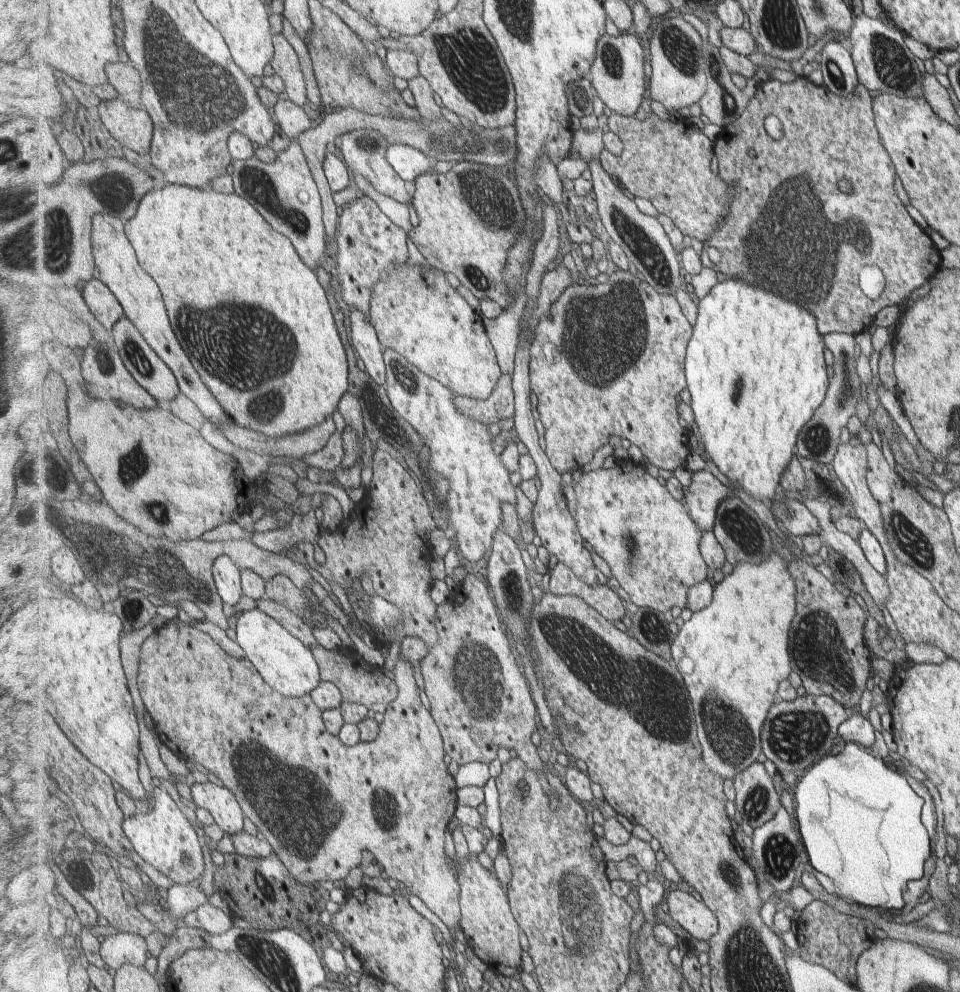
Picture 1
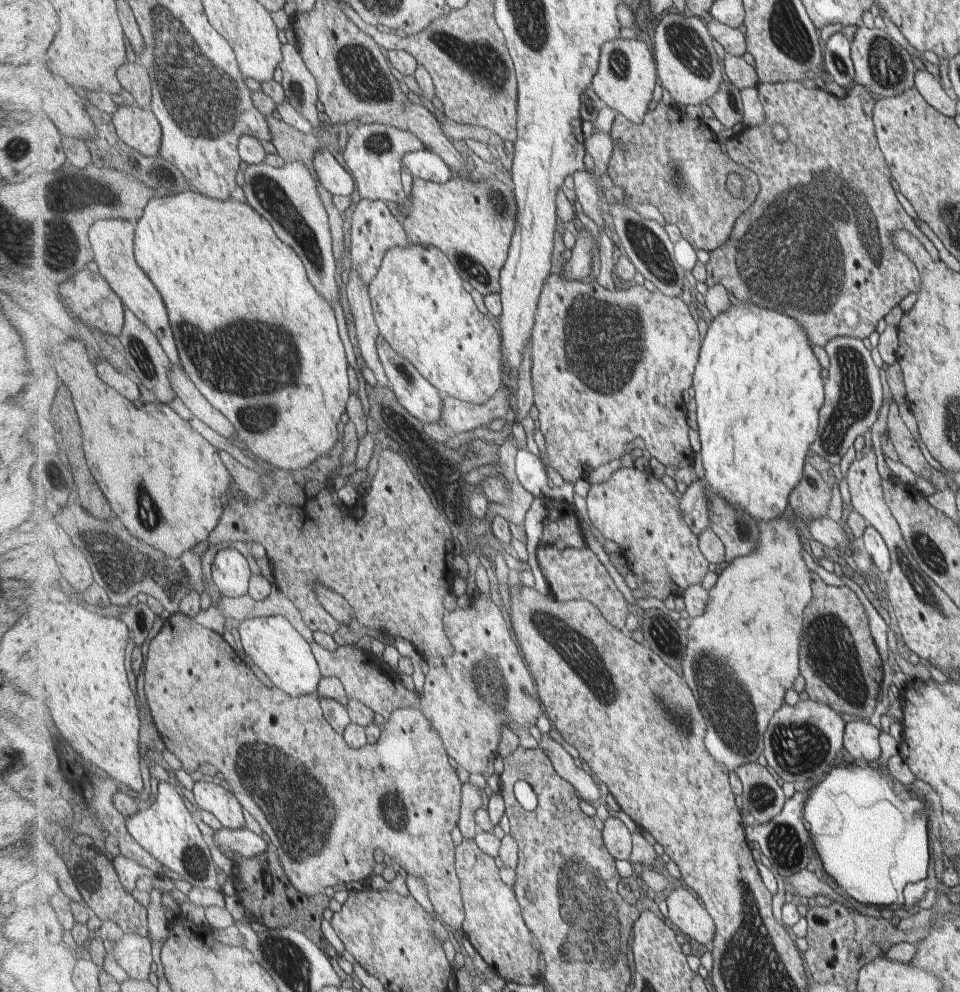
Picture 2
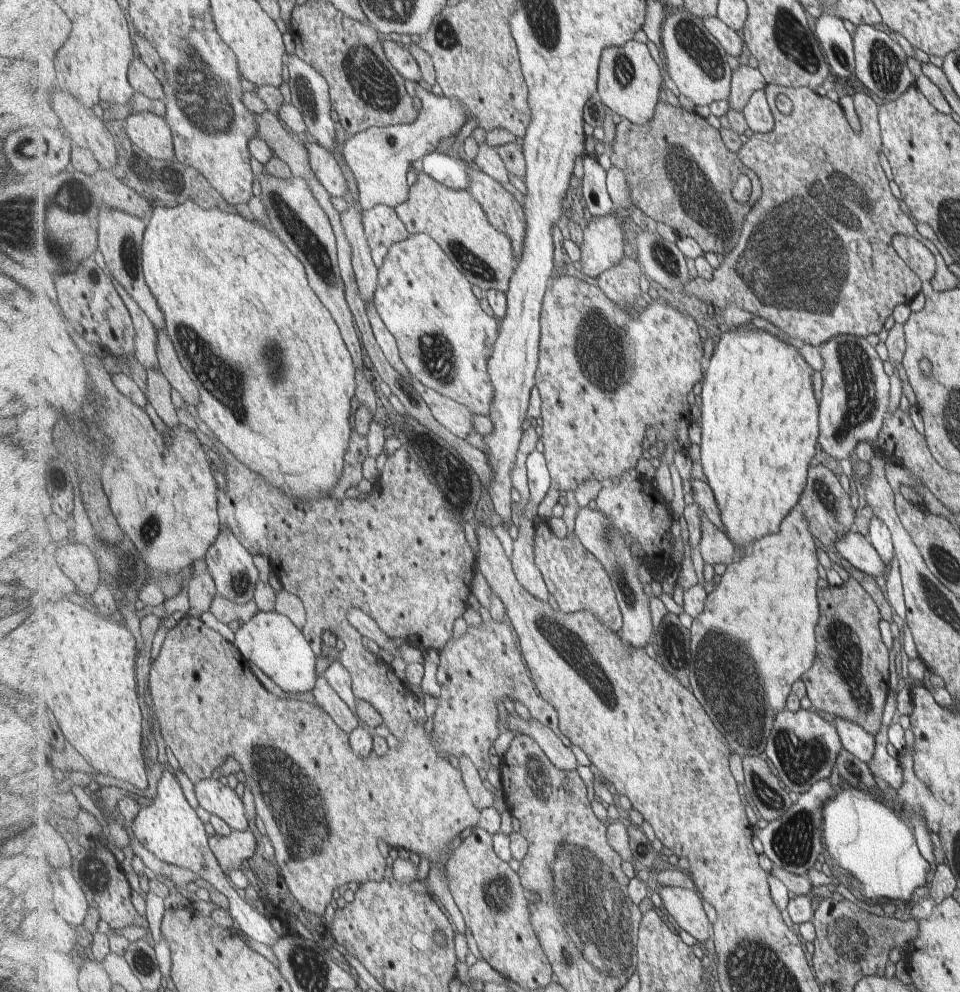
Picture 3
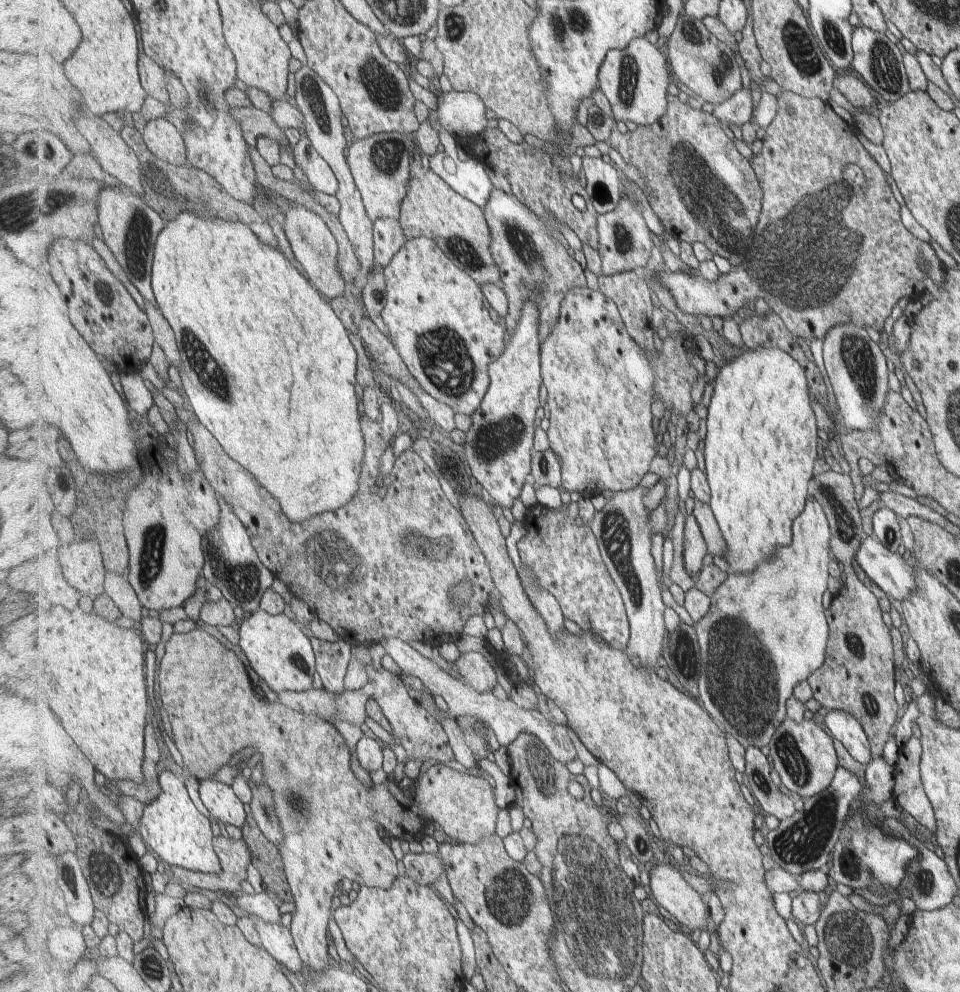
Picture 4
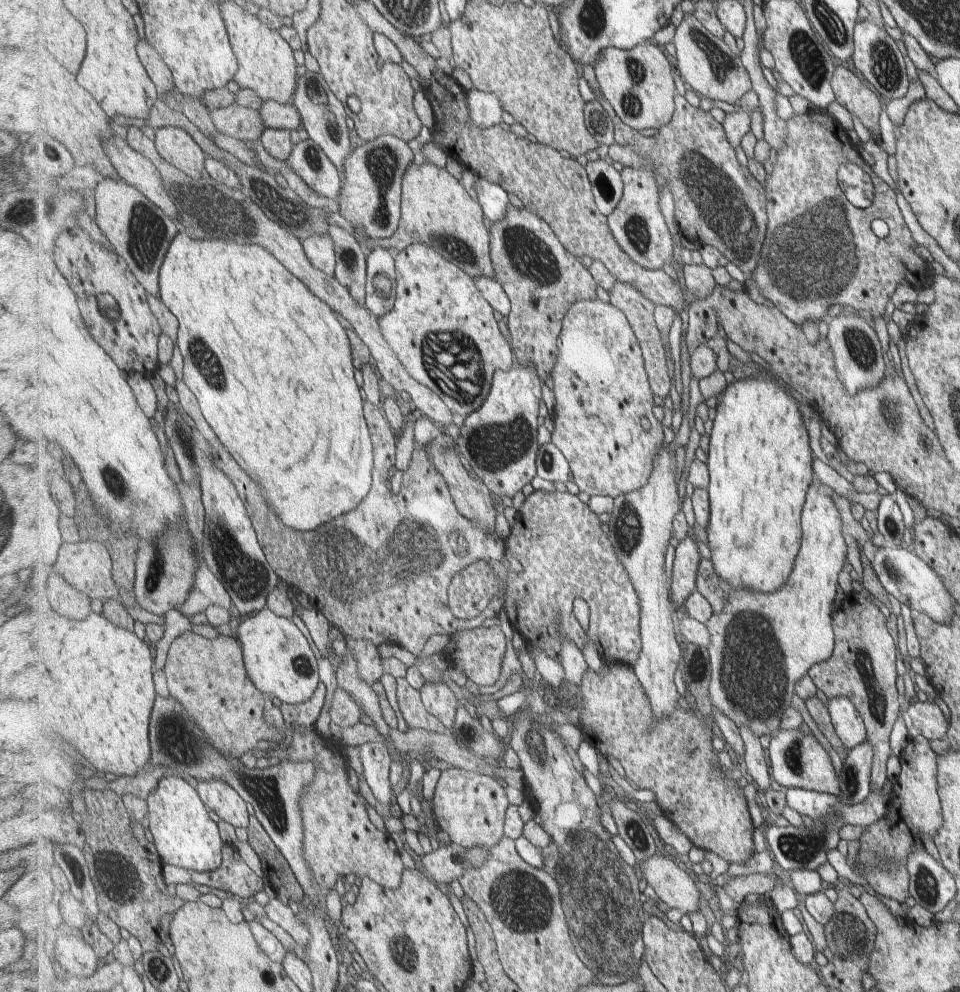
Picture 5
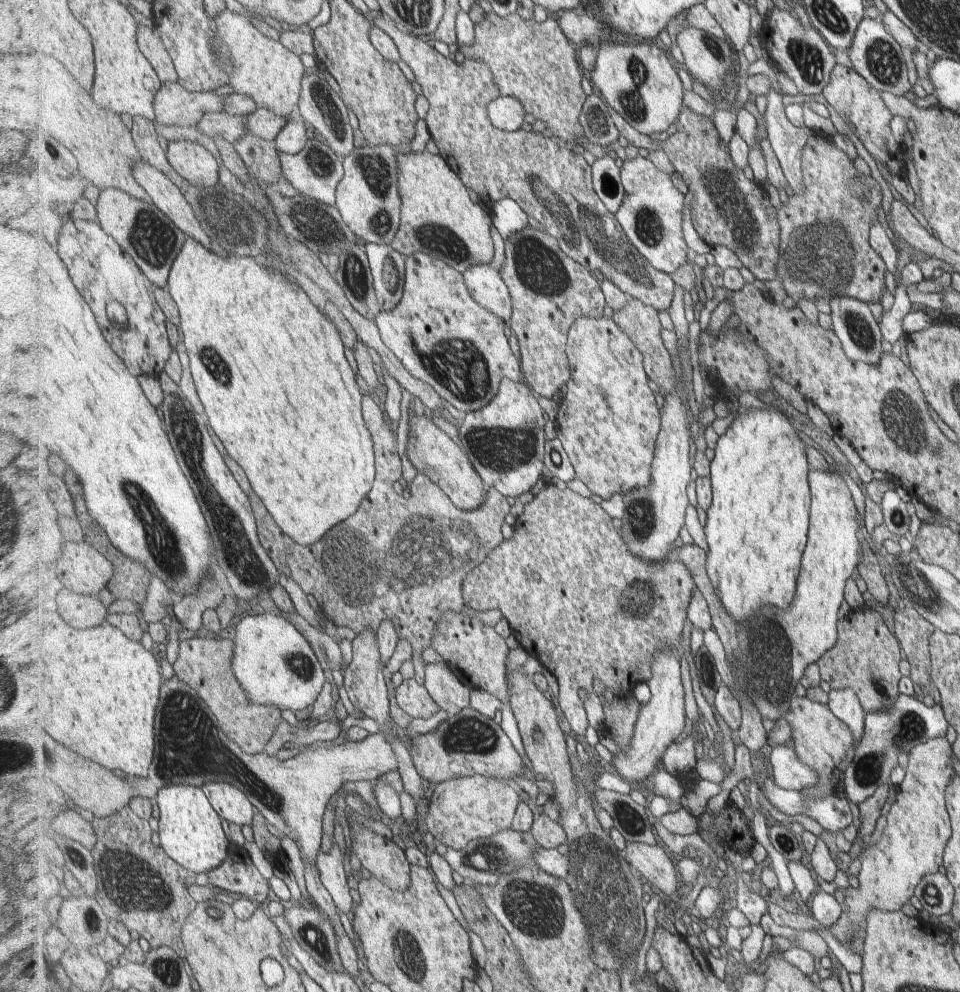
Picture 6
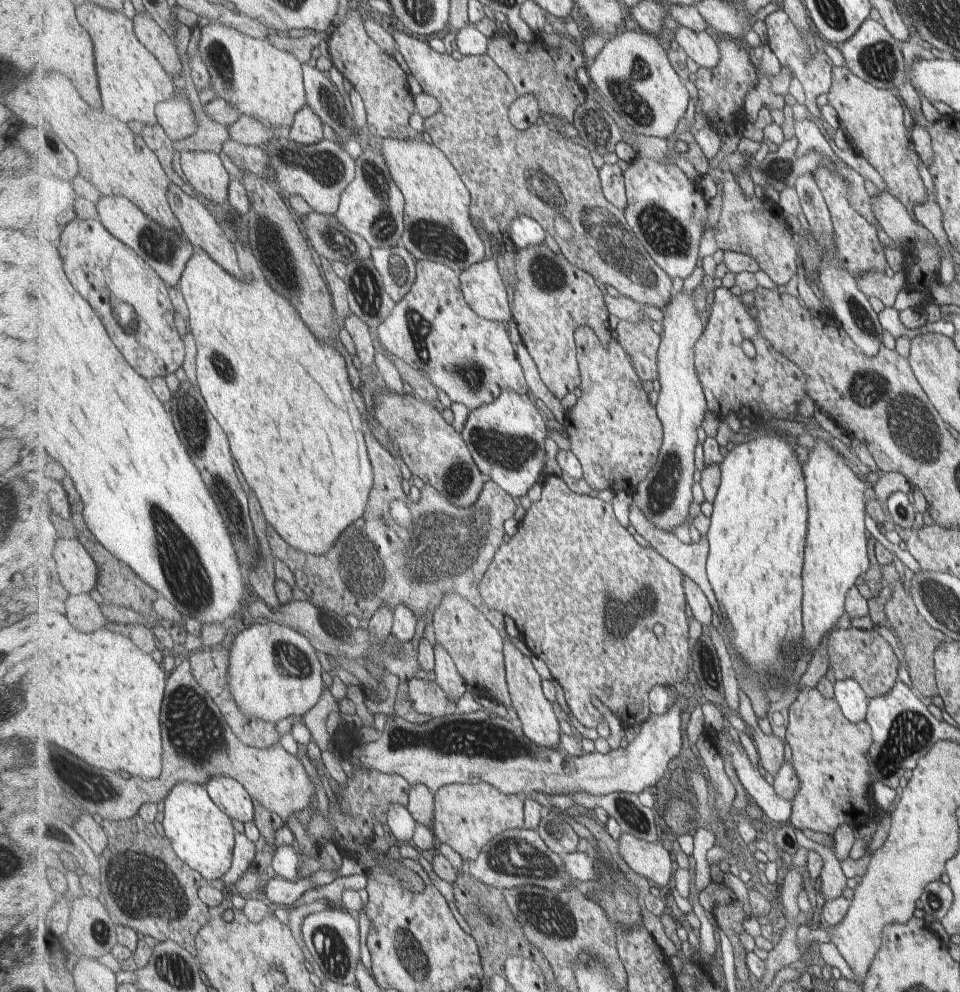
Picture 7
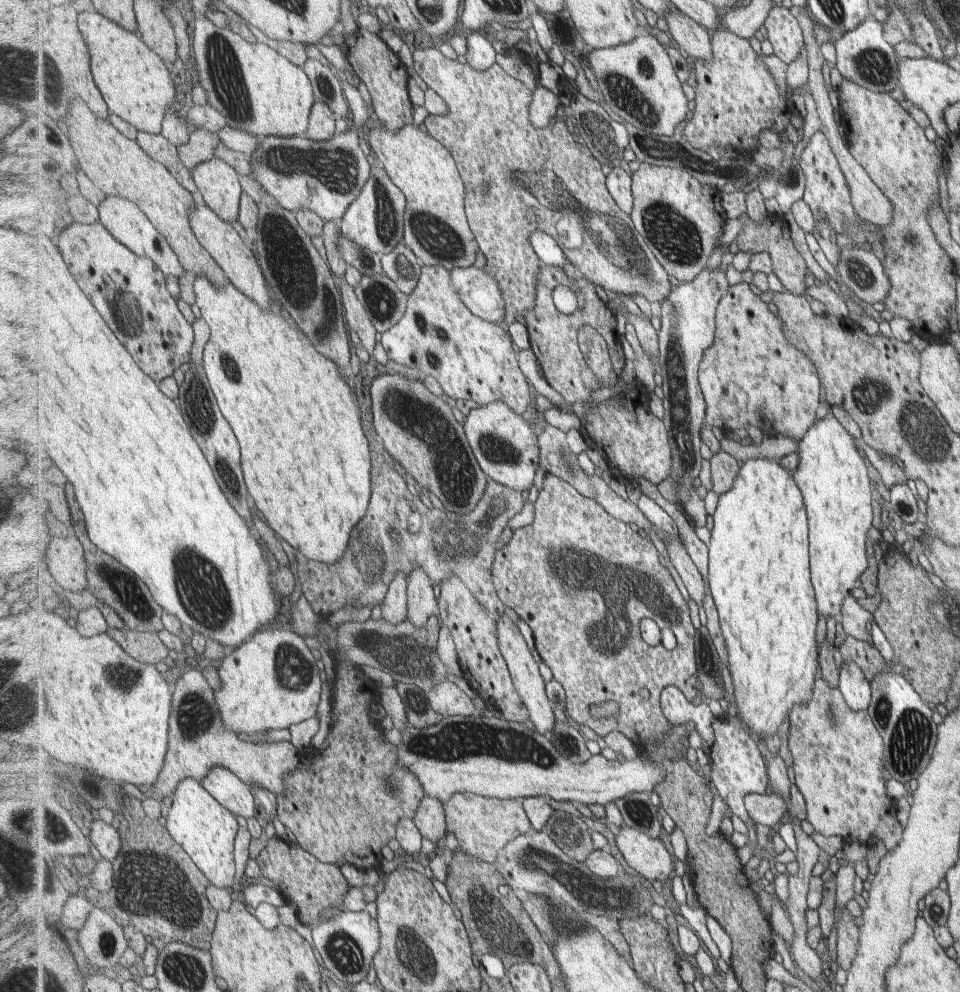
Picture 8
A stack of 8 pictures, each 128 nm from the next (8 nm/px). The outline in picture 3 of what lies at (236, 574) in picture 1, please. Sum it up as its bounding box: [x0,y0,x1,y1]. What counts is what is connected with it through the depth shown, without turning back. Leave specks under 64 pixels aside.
[206,528,259,604]

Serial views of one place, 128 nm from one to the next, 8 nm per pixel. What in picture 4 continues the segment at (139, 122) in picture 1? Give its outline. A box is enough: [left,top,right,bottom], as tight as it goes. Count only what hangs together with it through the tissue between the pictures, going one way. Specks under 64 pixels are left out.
[141,119,190,166]

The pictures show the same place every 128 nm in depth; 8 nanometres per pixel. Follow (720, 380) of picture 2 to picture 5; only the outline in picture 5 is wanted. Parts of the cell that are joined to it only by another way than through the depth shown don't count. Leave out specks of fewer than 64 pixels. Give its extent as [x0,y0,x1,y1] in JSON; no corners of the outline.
[706,378,816,593]

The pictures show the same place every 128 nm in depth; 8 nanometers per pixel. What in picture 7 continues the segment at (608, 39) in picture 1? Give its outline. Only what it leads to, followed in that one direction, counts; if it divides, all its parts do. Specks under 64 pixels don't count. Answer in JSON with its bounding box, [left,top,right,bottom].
[586,31,689,139]

